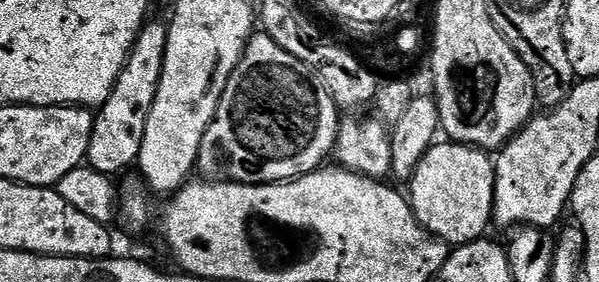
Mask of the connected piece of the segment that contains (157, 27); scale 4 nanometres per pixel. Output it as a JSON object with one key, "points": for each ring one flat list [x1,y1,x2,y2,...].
{"points":[[149,20,137,35,128,62,122,67,106,103,99,106,95,114,86,158,88,168,117,175,139,162,142,139,146,135,146,119,150,119,150,107,154,107,154,95,162,79,167,42,168,27,163,20]]}

